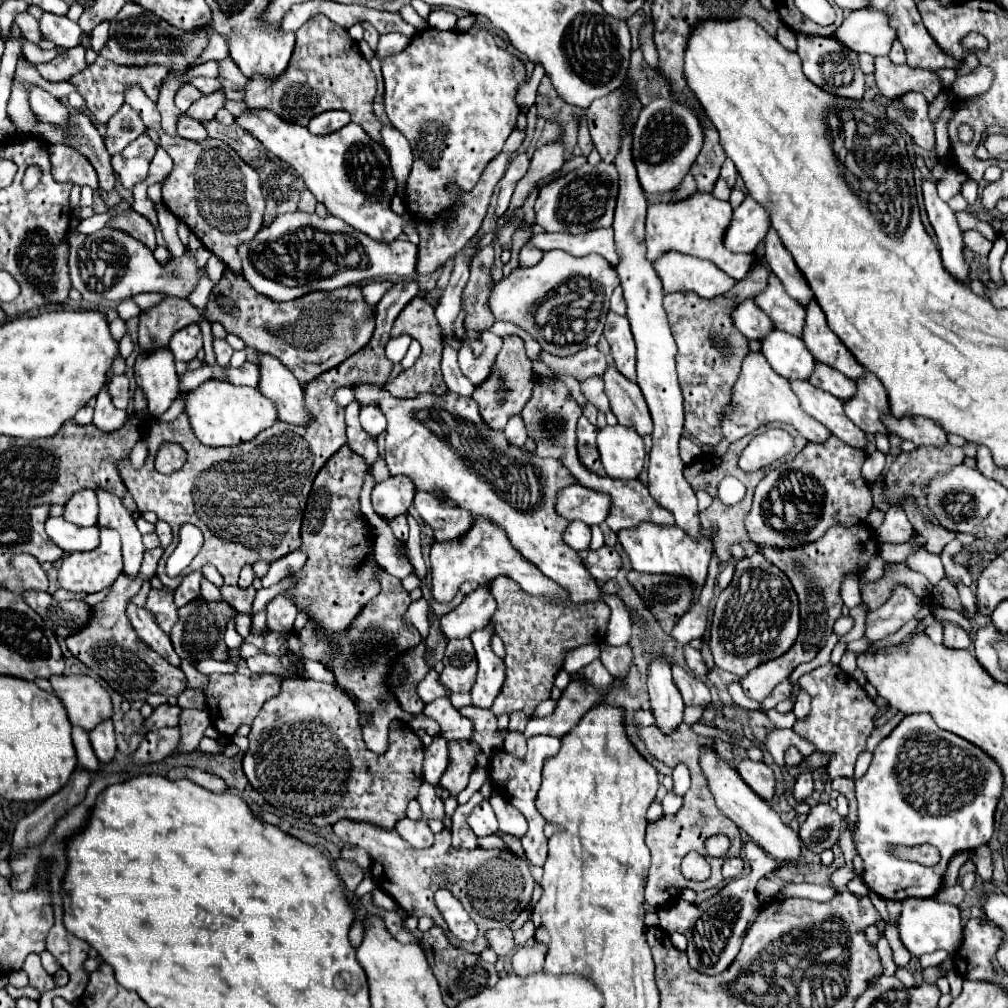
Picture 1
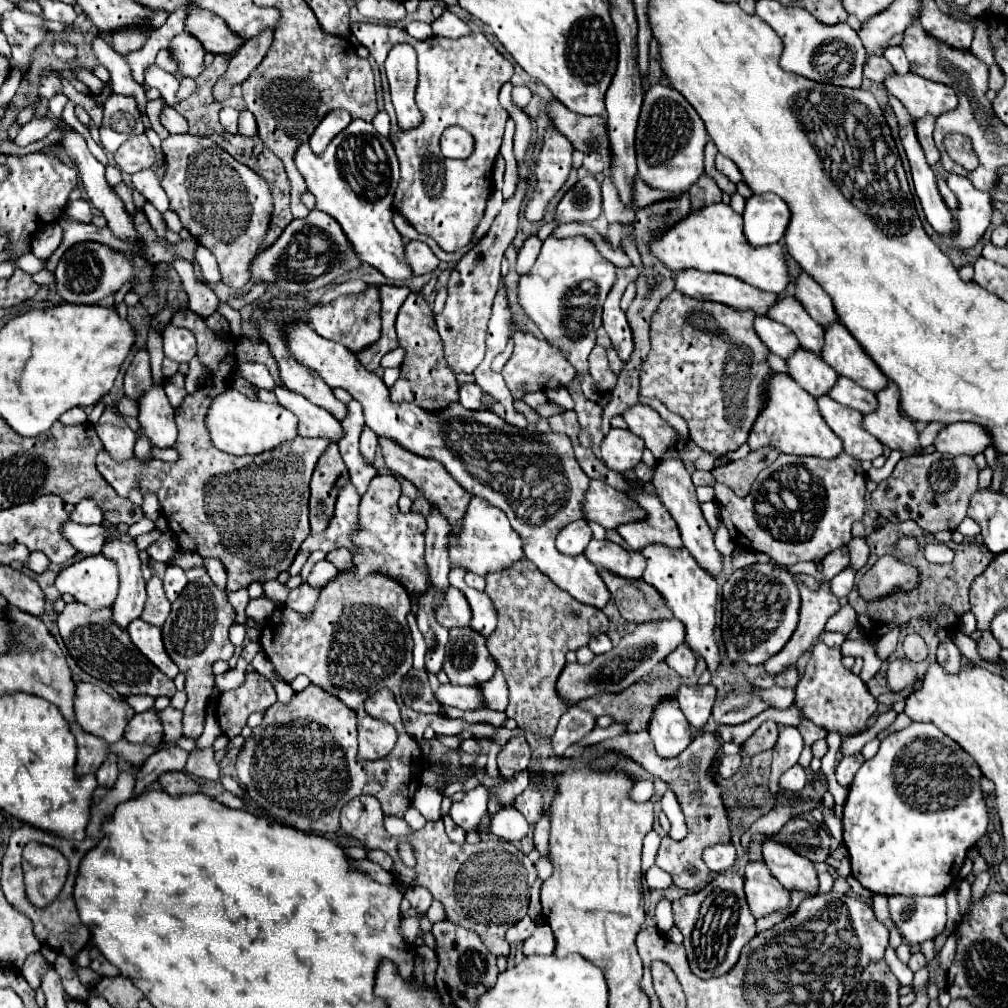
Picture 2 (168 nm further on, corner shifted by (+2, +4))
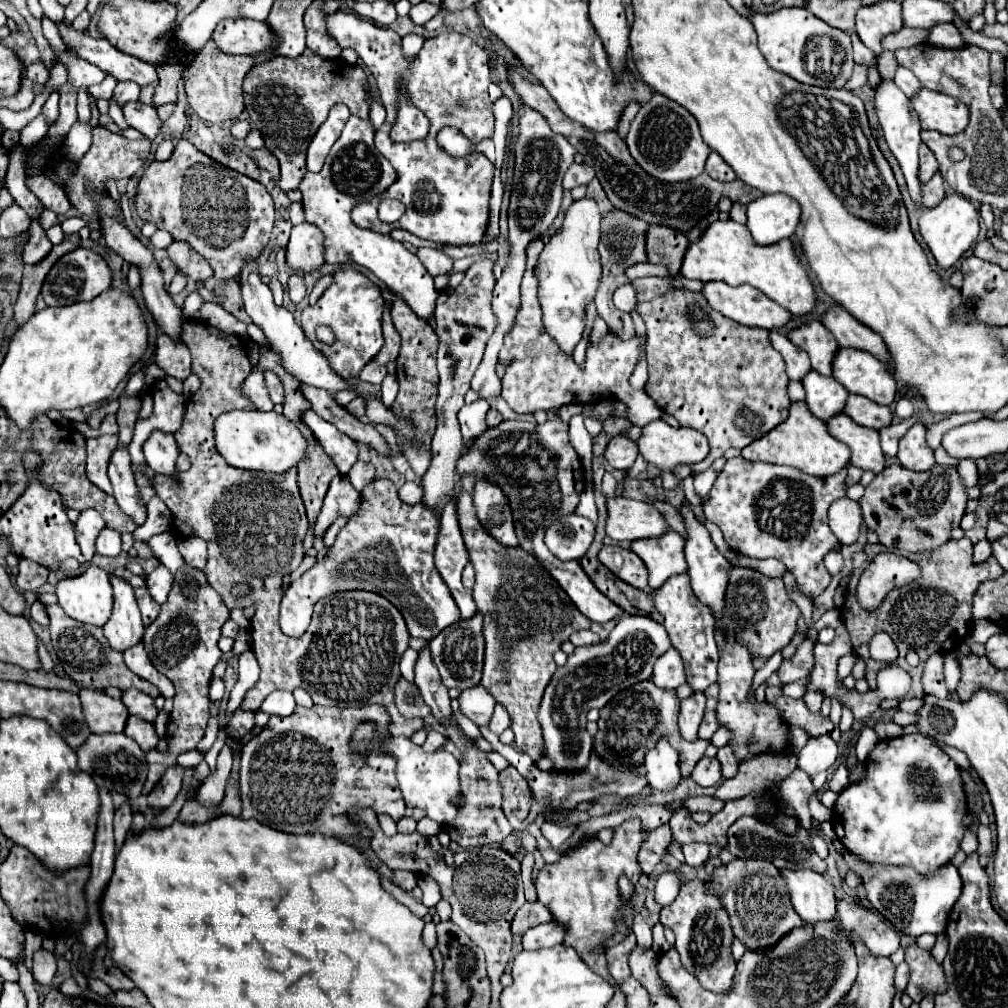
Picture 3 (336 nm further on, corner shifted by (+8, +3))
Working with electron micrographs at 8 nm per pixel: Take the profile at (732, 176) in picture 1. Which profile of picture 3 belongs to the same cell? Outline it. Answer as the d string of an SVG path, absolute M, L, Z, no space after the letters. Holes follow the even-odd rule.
M711 151L709 153L709 157L707 157L707 163L705 163L705 171L713 177L713 179L717 179L717 181L733 181L737 175L733 173L733 169L721 159L721 155L719 153L715 153L715 151Z

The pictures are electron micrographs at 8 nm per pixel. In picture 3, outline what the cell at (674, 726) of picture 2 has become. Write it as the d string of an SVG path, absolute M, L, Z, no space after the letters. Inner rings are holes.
M659 739L655 749L645 755L645 769L647 779L653 789L671 791L677 787L681 773L679 773L679 755L669 739Z

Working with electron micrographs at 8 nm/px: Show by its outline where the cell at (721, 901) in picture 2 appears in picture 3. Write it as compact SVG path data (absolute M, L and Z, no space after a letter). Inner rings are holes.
M701 879L685 881L675 901L661 909L661 923L675 933L675 949L681 955L683 967L689 969L705 989L725 993L731 987L735 973L735 959L731 955L731 943L735 935L729 923L729 913L725 911L721 899L709 893L707 883Z

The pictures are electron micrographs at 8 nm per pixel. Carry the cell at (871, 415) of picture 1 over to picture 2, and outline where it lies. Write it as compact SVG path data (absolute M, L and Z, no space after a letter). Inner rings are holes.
M889 384L887 390L877 394L879 410L875 414L863 416L863 426L869 434L873 434L883 446L891 450L899 450L907 456L921 454L919 432L909 418L899 414L899 388Z

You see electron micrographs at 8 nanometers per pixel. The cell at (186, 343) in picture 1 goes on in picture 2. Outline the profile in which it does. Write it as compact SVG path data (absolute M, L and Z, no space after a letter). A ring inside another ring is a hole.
M169 326L163 330L163 344L165 344L165 356L169 360L175 360L177 364L189 364L195 356L195 336L187 328Z

